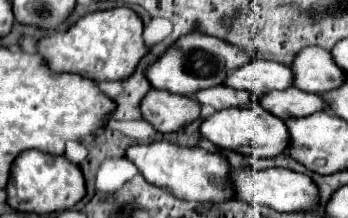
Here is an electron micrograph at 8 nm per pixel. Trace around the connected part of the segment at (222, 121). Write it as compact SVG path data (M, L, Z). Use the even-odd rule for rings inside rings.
M226 108L208 116L200 126L204 138L214 142L222 150L234 150L252 158L274 158L290 146L290 134L284 120L272 116L268 110L254 108Z

